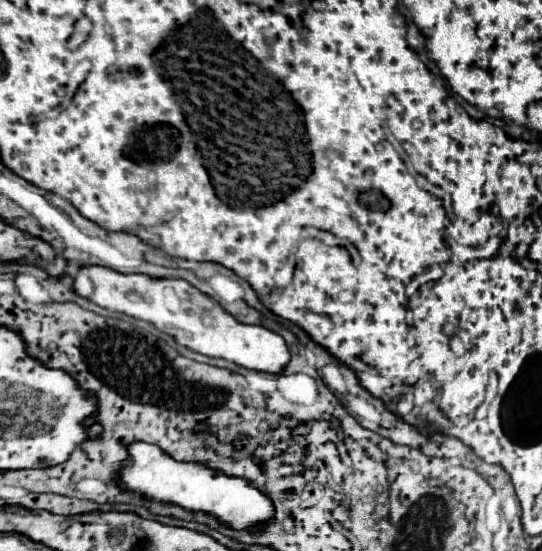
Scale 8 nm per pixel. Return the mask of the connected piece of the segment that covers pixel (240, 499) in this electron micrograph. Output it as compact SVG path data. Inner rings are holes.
M133 443L129 447L133 465L121 471L123 489L145 495L153 501L165 501L181 505L187 511L205 511L233 529L257 531L273 515L273 503L259 489L253 489L245 479L219 475L203 463L169 463L163 451L149 443ZM167 461L167 463L165 463Z

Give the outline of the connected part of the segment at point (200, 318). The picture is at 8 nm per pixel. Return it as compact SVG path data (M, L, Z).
M85 265L77 271L73 287L81 297L93 301L95 305L149 321L158 330L173 335L179 345L185 345L191 351L203 353L207 357L221 357L263 373L281 373L291 359L281 335L261 325L239 323L213 297L201 293L185 279L155 279L143 273L125 275L109 267Z

